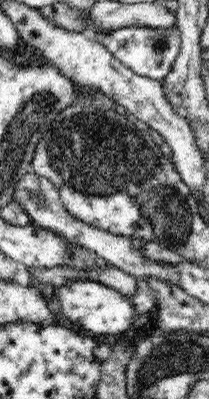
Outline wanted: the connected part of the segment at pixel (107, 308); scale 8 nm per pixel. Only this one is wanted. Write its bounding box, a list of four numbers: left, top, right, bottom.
[59,281,136,334]

